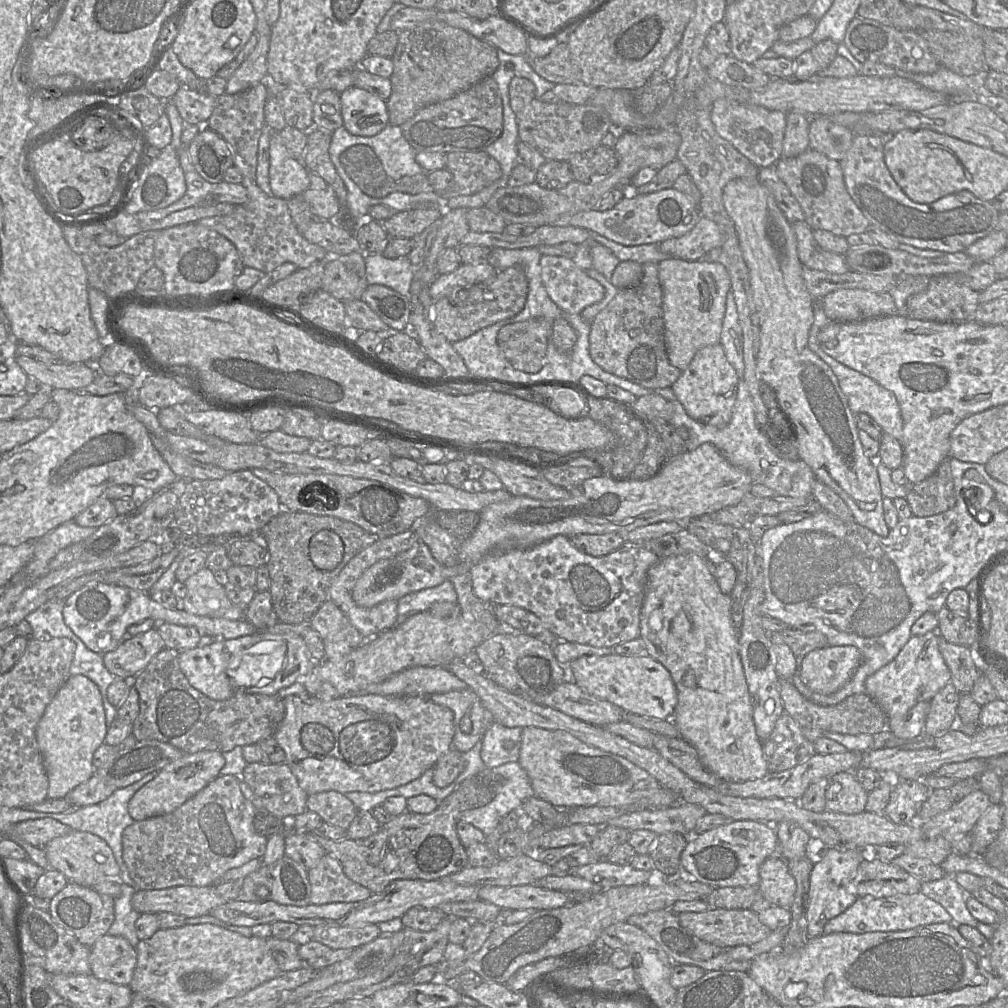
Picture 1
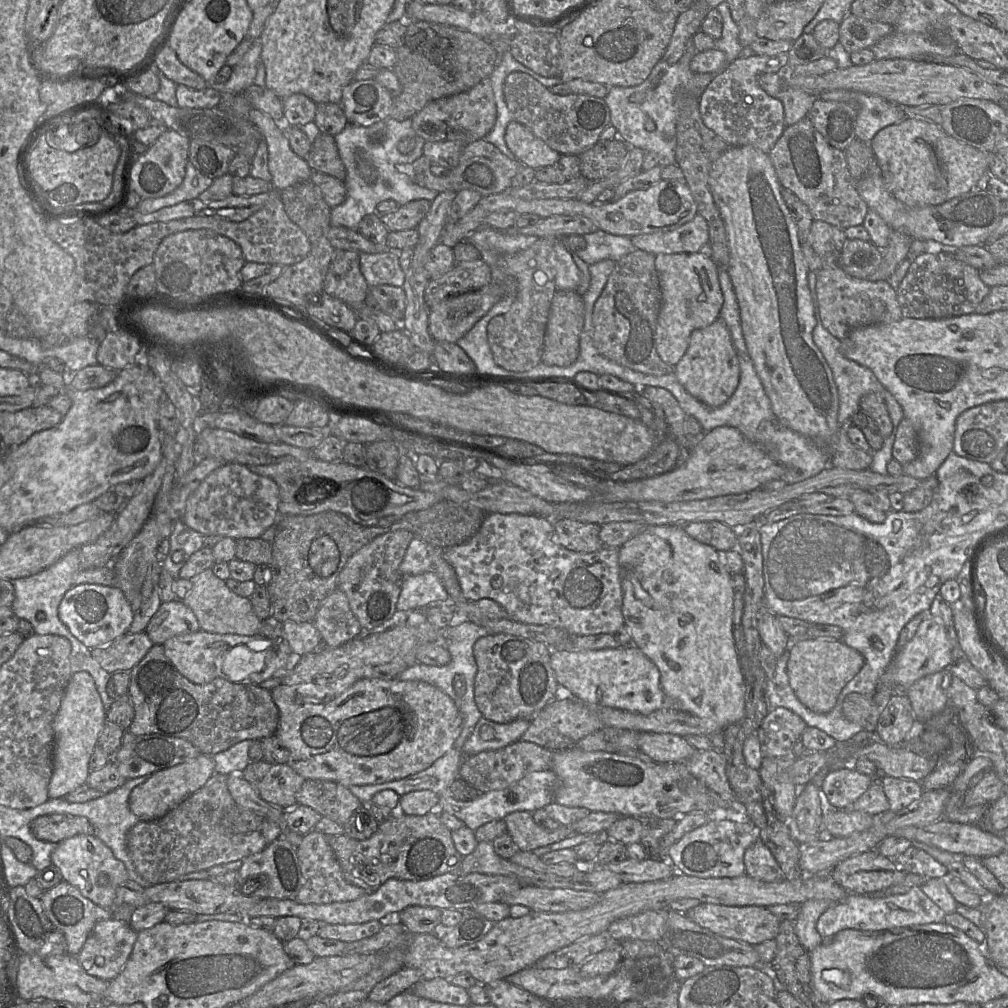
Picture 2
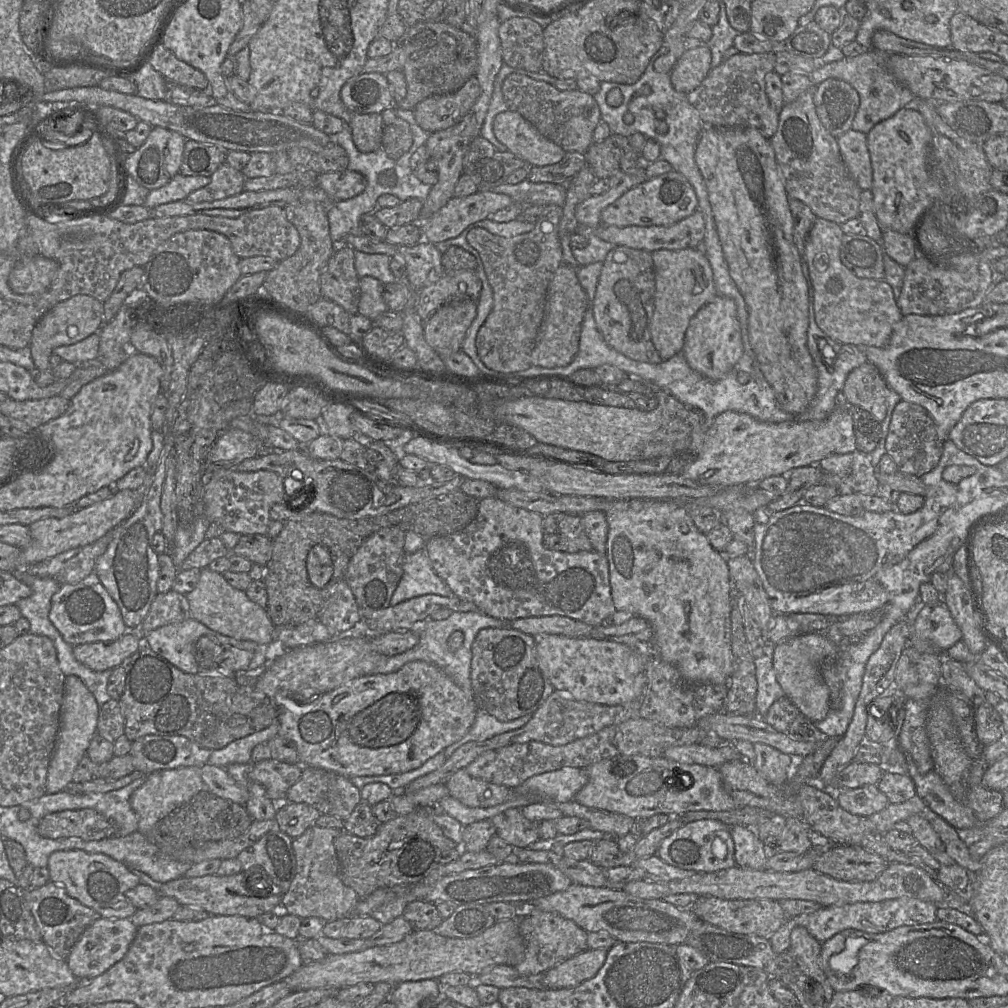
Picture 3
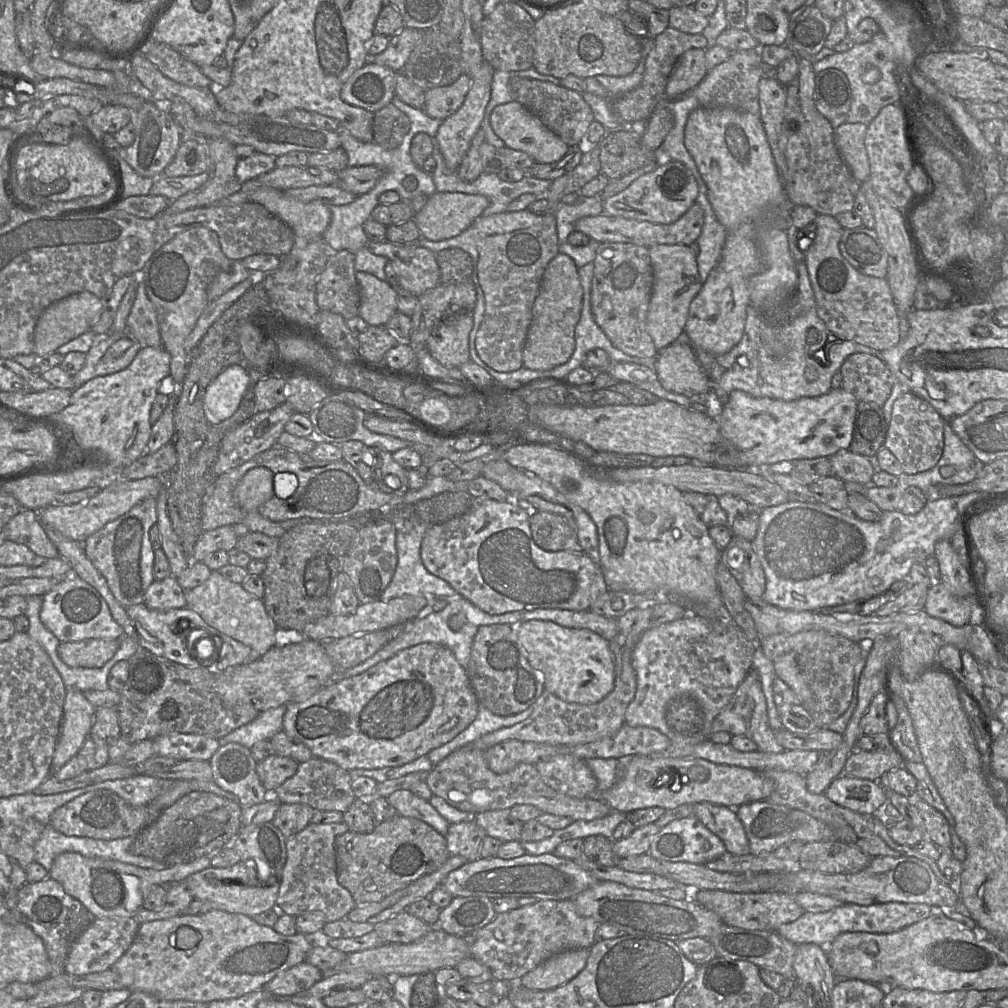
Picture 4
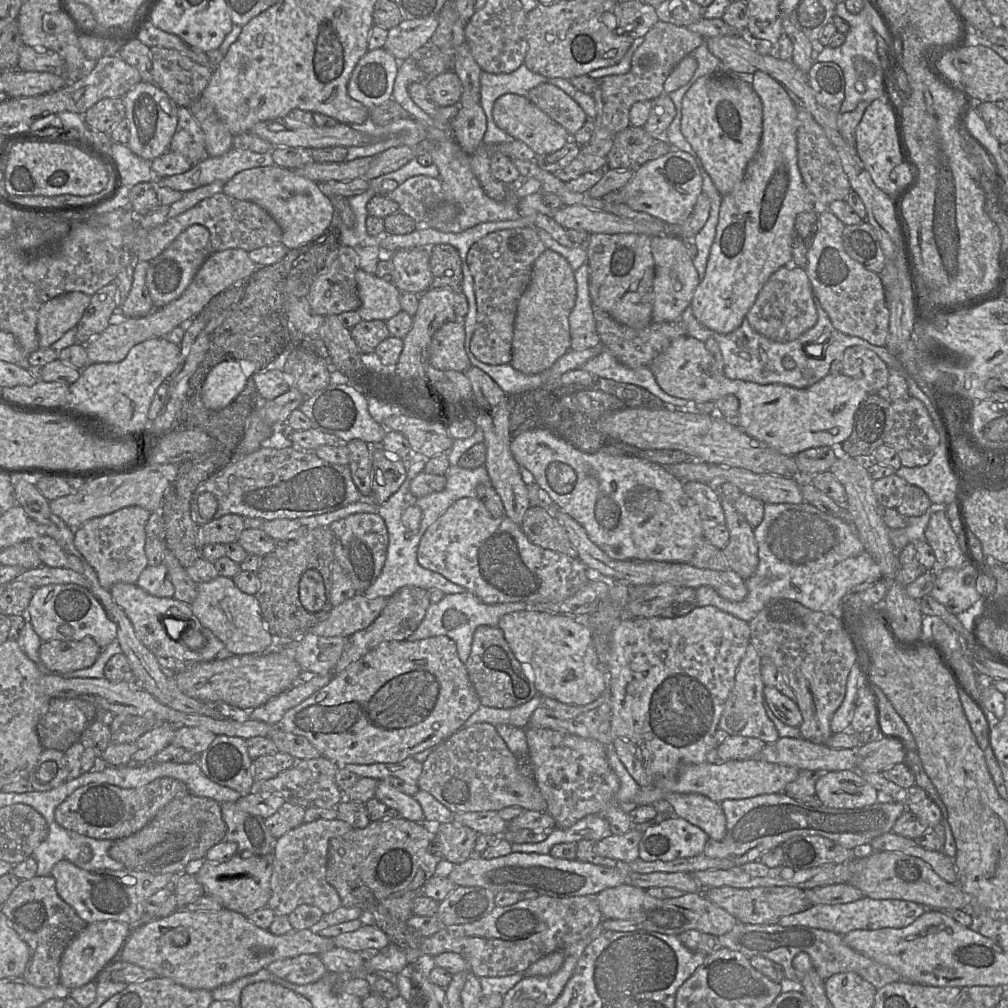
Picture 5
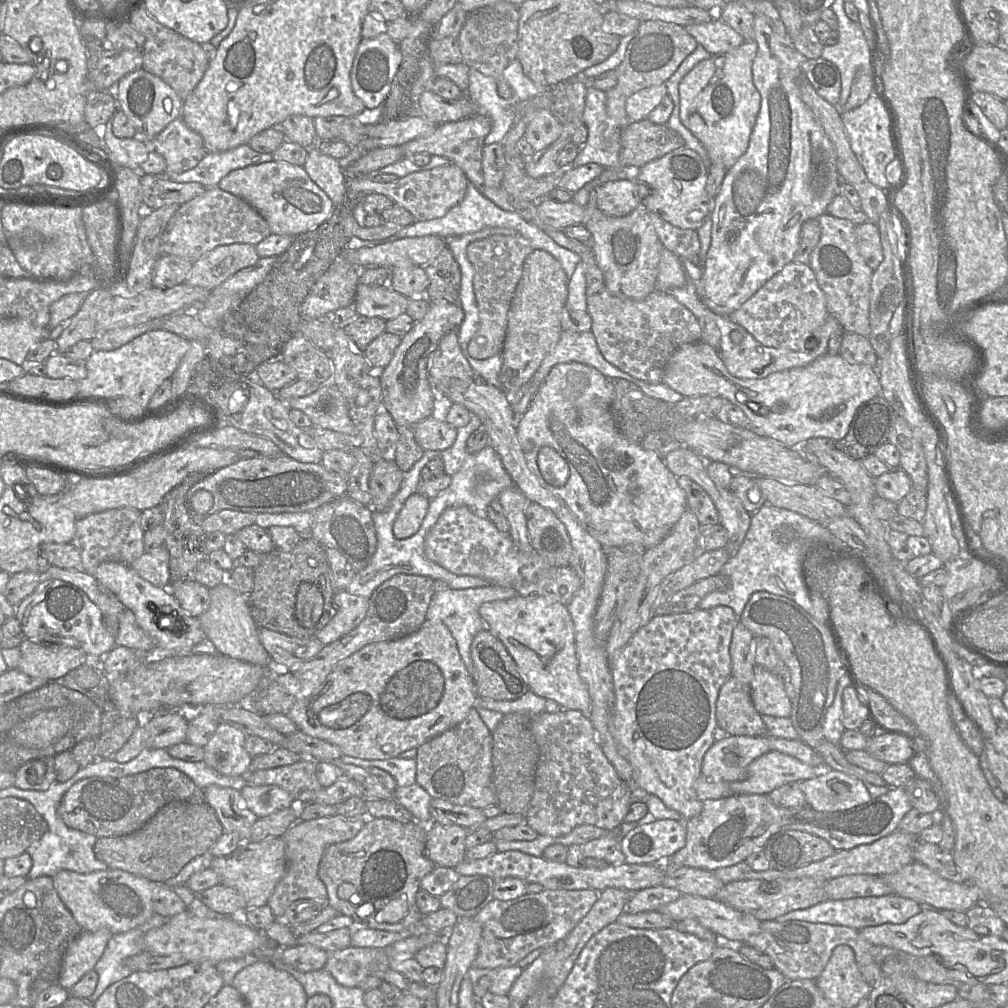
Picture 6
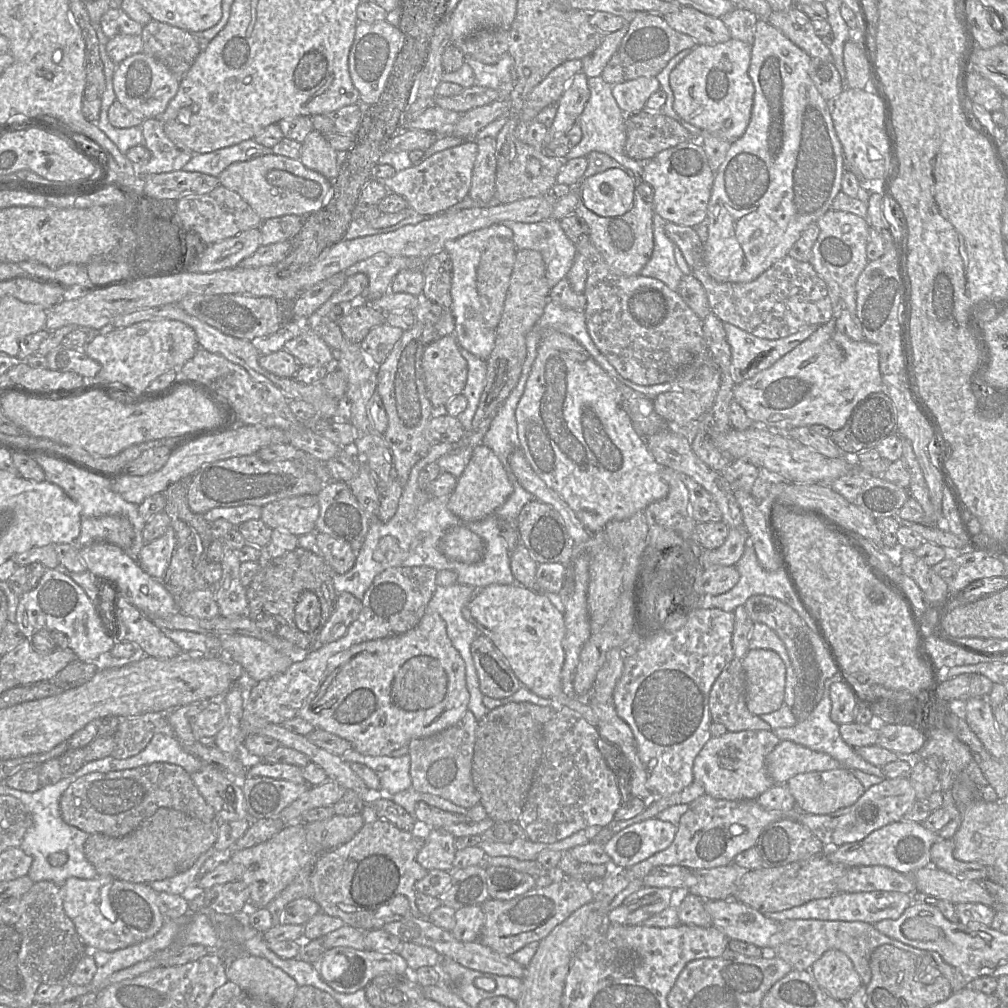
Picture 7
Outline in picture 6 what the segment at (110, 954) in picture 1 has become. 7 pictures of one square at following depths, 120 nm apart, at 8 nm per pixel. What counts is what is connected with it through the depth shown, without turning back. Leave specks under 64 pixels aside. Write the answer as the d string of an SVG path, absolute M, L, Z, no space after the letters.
M108 929L83 931L63 957L58 984L69 991L86 973L94 970L112 936Z

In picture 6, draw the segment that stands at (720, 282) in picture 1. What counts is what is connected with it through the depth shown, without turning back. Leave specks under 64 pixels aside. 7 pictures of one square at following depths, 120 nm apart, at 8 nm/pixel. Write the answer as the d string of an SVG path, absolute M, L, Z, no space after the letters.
M662 248L657 268L655 290L670 294L674 288L688 281L682 261L667 248Z

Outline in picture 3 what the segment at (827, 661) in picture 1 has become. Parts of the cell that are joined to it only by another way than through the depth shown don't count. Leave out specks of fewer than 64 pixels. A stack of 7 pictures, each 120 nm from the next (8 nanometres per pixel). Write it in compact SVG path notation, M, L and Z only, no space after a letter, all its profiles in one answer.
M804 633L775 646L773 666L777 681L800 713L813 722L824 720L830 711L829 688L822 677L820 666L825 658L837 655L838 648L836 643L820 633Z

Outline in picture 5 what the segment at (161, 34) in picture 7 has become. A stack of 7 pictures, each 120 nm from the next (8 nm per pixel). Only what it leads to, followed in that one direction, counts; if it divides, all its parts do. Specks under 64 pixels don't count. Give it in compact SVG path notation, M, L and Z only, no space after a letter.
M151 47L154 84L179 107L189 107L208 86L213 70L177 50Z

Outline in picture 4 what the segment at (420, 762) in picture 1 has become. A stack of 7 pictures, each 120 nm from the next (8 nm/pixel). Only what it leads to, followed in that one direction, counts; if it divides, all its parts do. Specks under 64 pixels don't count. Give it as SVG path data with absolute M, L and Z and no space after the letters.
M422 643L405 648L391 658L377 663L358 675L342 679L336 683L328 683L303 702L291 702L286 705L287 710L283 717L282 731L289 737L304 743L314 757L333 762L345 770L352 770L397 767L412 762L423 755L427 756L431 750L448 743L465 730L476 718L480 704L472 689L467 669L460 665L454 653L442 645Z

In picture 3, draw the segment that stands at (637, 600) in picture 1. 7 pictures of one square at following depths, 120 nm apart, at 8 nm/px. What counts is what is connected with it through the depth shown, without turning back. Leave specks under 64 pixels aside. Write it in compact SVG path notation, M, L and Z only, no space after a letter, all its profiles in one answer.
M487 497L479 501L477 516L465 529L426 540L425 548L433 569L451 589L452 597L474 603L485 615L505 621L559 615L593 627L603 625L604 620L616 611L606 554L595 551L564 553L548 549L543 544L543 517L497 497Z

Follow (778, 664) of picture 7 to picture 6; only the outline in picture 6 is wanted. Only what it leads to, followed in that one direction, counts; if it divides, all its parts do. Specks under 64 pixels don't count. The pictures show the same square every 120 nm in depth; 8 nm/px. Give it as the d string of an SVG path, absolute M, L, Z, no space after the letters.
M755 666L750 691L753 705L761 716L790 717L792 703L781 677L763 667Z

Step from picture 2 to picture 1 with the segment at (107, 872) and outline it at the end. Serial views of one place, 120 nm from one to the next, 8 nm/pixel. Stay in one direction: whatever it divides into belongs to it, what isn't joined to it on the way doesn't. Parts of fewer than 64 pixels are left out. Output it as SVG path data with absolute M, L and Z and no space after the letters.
M70 830L49 841L44 851L50 868L61 872L68 881L84 887L92 888L97 883L116 880L120 874L111 848L102 838L90 832Z

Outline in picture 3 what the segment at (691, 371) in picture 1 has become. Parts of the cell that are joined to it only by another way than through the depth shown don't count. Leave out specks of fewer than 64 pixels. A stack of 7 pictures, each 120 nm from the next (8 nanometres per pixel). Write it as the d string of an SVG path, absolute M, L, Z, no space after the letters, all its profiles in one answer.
M717 294L692 317L685 333L682 352L689 367L711 380L723 379L743 353L737 308L734 301Z

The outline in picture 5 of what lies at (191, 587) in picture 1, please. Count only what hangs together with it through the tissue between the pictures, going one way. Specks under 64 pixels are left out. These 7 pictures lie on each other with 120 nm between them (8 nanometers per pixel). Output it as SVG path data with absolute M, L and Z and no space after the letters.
M218 576L197 586L197 596L189 605L200 623L219 639L231 655L262 654L276 646L276 637L267 628L255 595L242 592L232 578Z

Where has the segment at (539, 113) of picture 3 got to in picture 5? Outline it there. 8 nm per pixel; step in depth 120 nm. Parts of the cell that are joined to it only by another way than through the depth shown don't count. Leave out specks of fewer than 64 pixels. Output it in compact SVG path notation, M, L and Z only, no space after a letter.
M543 83L532 88L527 98L573 136L586 122L587 115L579 104L560 88Z

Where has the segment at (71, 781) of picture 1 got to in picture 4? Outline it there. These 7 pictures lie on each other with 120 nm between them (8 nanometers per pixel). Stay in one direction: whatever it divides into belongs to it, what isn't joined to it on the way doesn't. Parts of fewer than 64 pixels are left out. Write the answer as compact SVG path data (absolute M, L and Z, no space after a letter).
M67 688L51 774L60 770L89 737L96 708L76 688Z

